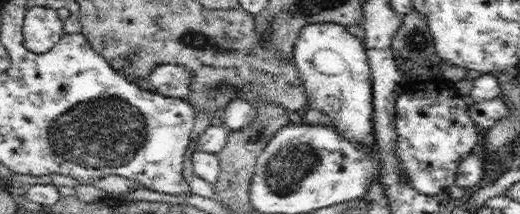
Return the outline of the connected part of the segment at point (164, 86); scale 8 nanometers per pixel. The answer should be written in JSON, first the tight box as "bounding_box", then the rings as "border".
{"bounding_box":[149,64,193,99],"border":[[[163,64],[150,73],[149,84],[157,93],[167,97],[186,99],[193,75],[180,65]]]}

